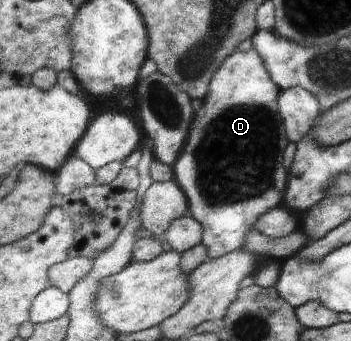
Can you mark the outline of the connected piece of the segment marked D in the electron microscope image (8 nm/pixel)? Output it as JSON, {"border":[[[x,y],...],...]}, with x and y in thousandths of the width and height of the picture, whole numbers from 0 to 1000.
{"border":[[[712,150],[664,158],[644,173],[601,232],[598,273],[578,311],[558,326],[541,399],[519,449],[493,481],[493,528],[524,566],[538,628],[578,672],[573,716],[587,724],[590,760],[627,760],[667,745],[701,710],[707,677],[735,636],[809,592],[826,516],[803,487],[812,434],[821,428],[806,343],[795,337],[798,258],[781,246],[749,167]]]}

